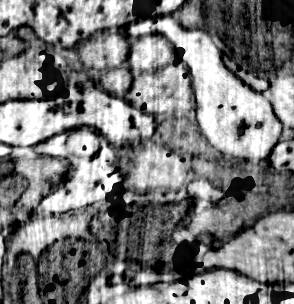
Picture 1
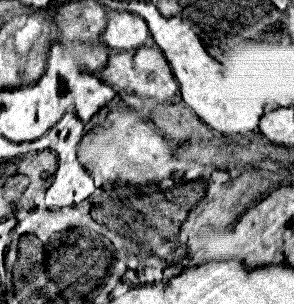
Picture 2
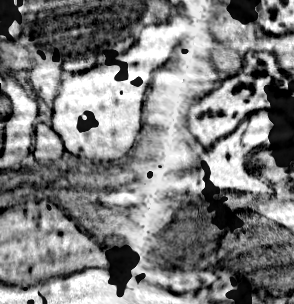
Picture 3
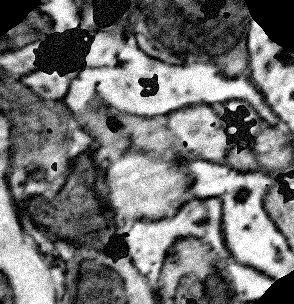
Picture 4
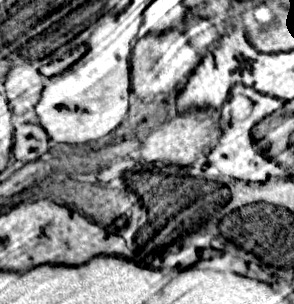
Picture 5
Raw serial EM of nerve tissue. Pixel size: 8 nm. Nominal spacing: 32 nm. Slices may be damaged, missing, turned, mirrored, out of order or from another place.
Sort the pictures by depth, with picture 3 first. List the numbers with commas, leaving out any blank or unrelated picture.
3, 1, 5, 4, 2

